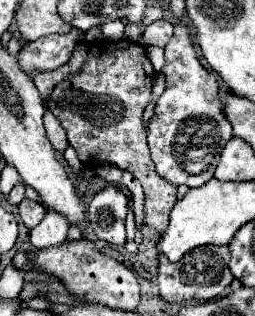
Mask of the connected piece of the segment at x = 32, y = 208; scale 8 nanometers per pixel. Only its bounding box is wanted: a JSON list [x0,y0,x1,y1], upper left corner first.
[18,198,46,228]

